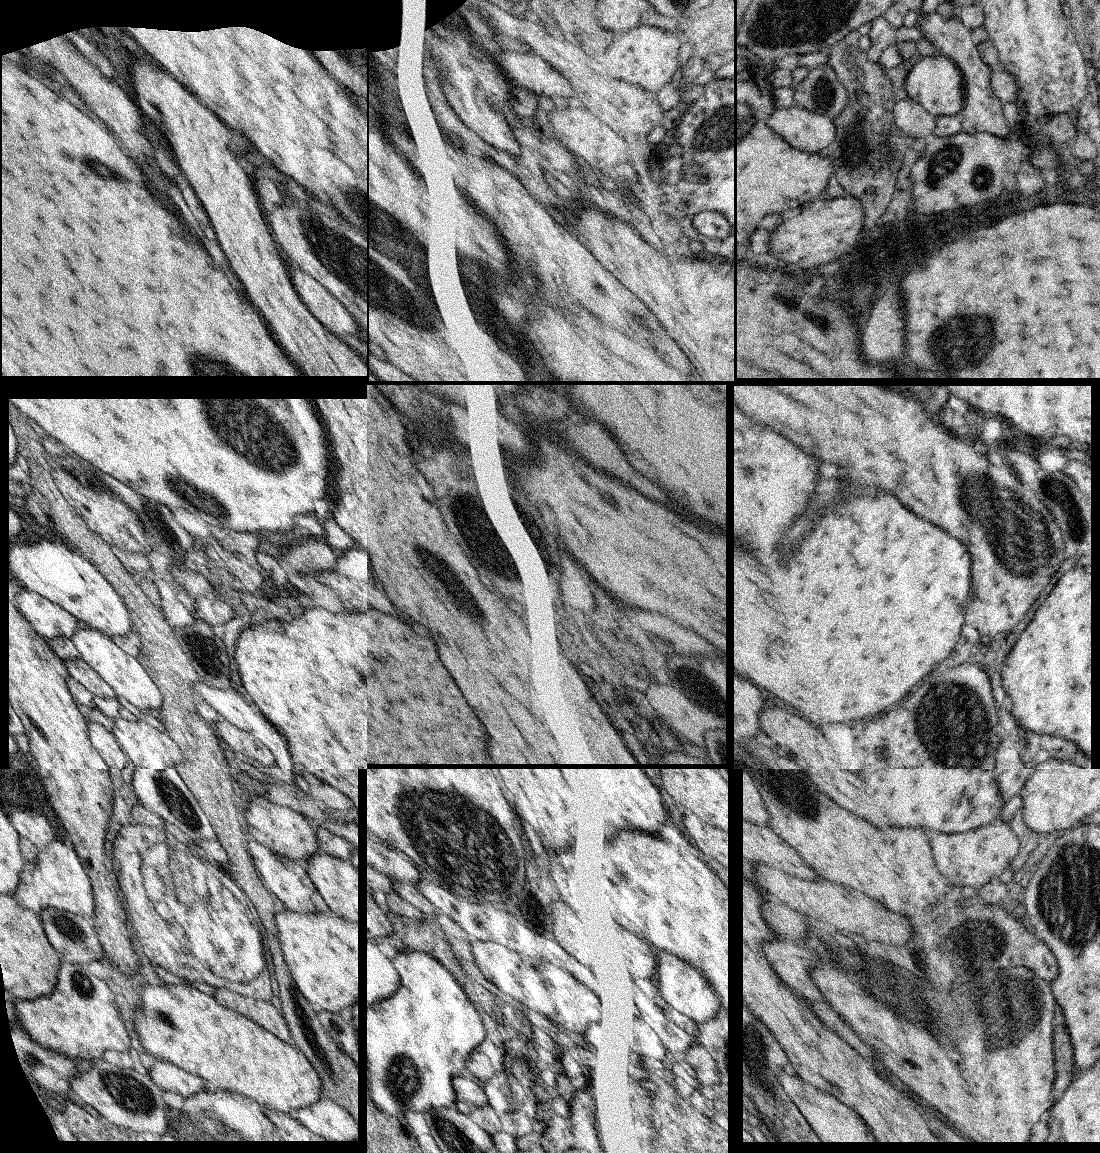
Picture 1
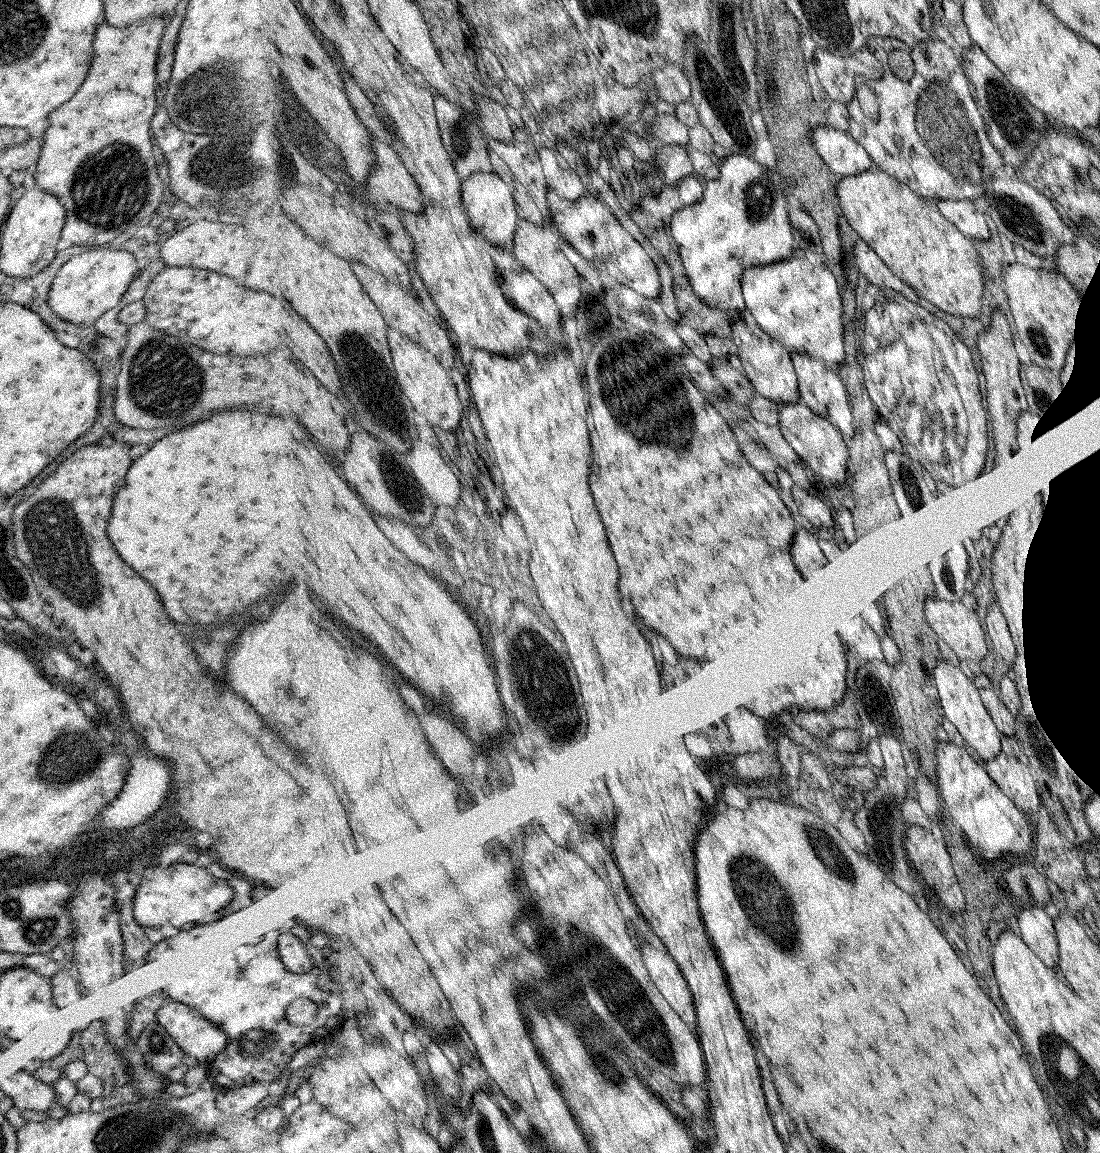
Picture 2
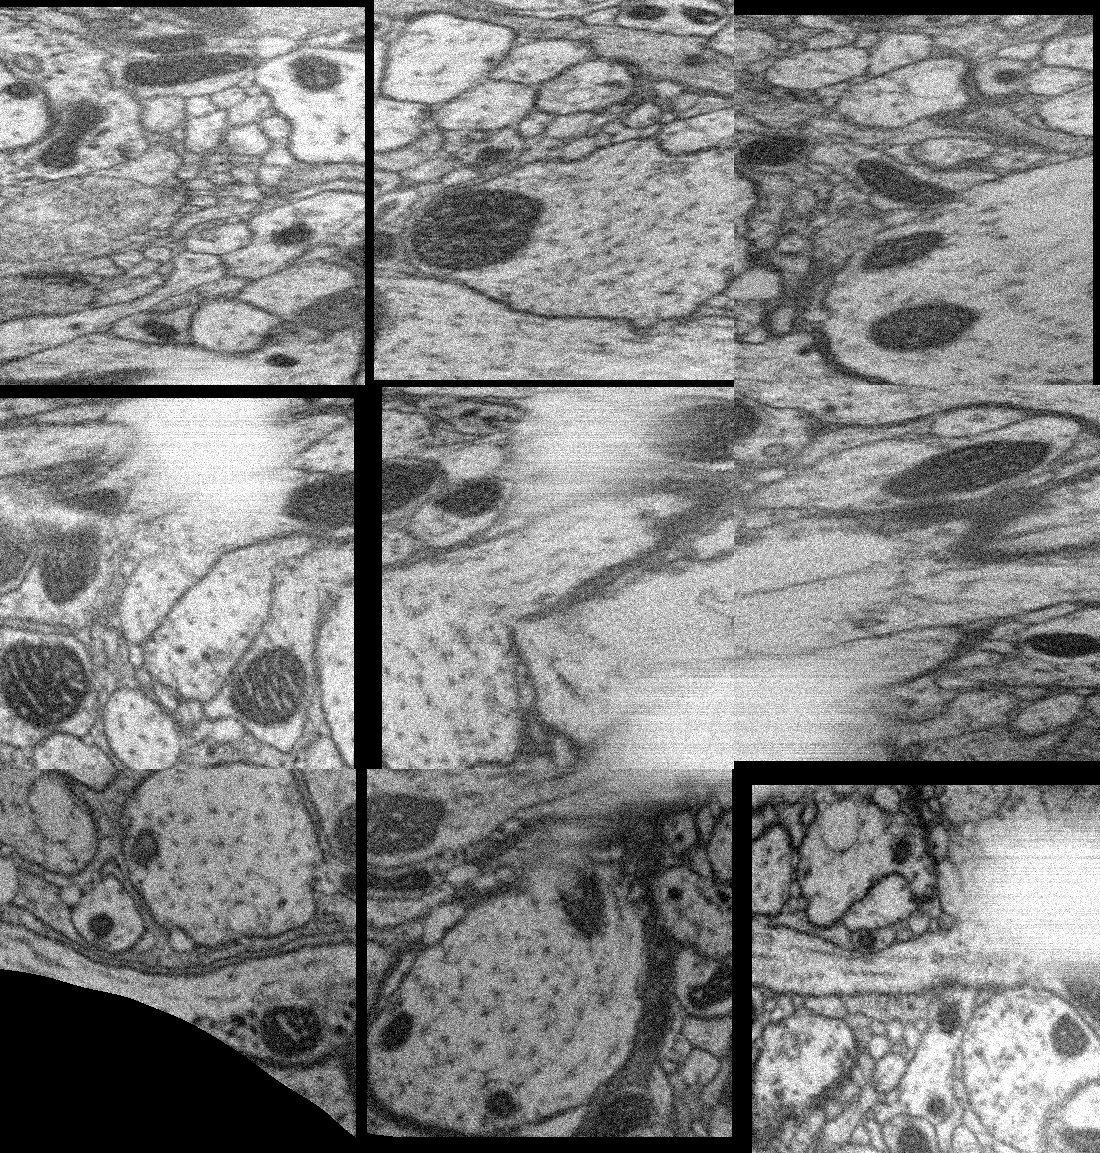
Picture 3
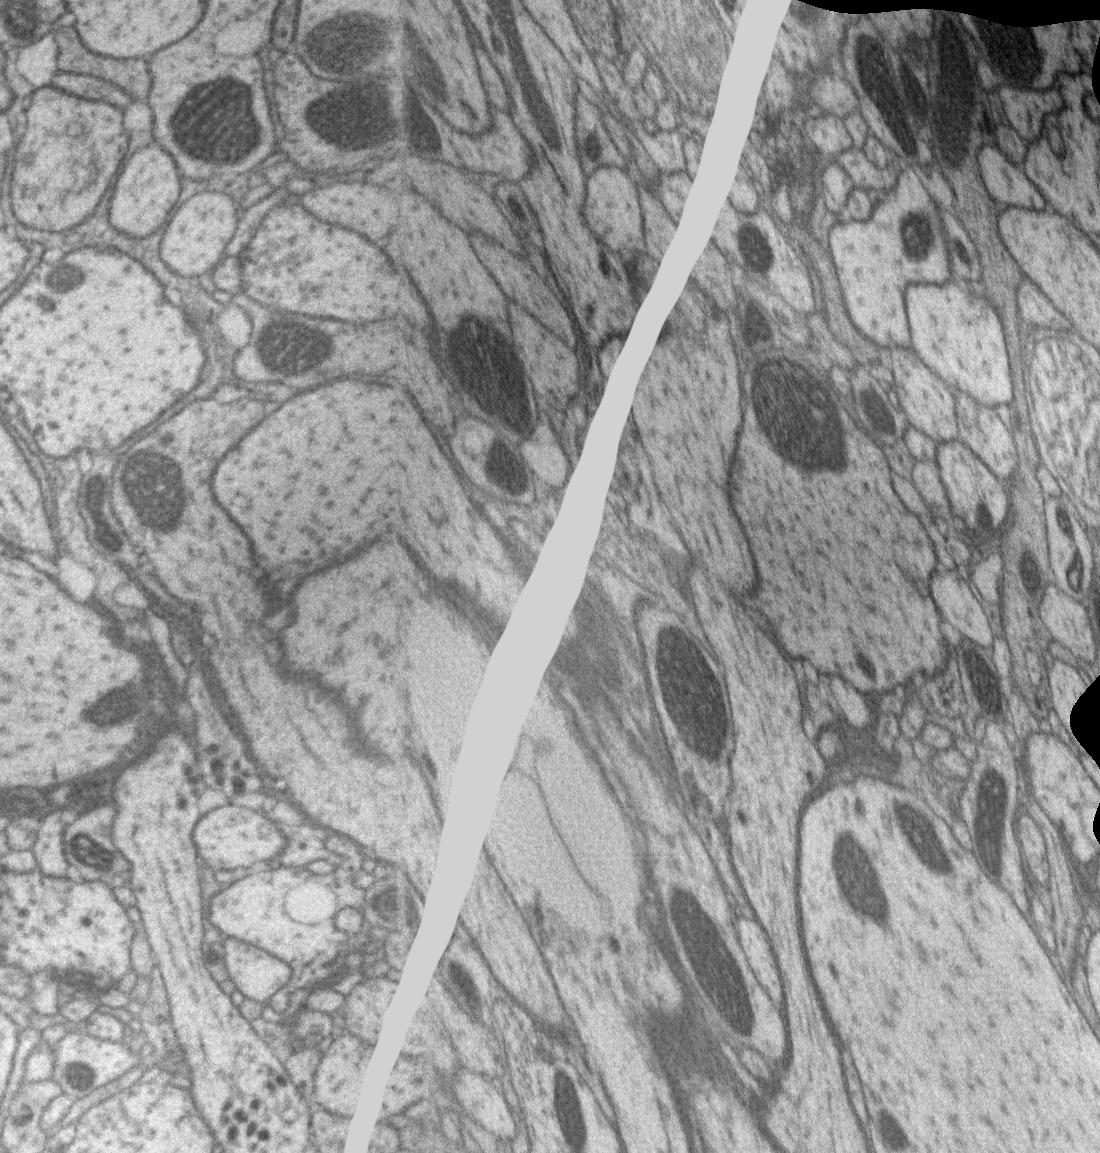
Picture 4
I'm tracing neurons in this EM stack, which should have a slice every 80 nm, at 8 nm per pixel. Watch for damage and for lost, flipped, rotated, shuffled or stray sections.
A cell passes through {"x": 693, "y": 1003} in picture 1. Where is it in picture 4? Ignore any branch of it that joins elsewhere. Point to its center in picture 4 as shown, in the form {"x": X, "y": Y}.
{"x": 614, "y": 210}

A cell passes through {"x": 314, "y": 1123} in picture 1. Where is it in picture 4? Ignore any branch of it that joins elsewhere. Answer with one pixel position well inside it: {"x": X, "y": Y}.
{"x": 1006, "y": 182}

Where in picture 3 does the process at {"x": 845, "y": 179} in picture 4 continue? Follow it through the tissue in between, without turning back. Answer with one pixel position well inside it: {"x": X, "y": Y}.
{"x": 247, "y": 139}

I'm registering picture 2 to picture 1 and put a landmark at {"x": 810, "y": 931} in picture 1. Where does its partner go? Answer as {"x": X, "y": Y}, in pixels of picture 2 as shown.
{"x": 376, "y": 213}

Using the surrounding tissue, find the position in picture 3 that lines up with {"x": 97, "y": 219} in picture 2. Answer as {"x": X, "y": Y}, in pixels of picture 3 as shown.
{"x": 77, "y": 700}

